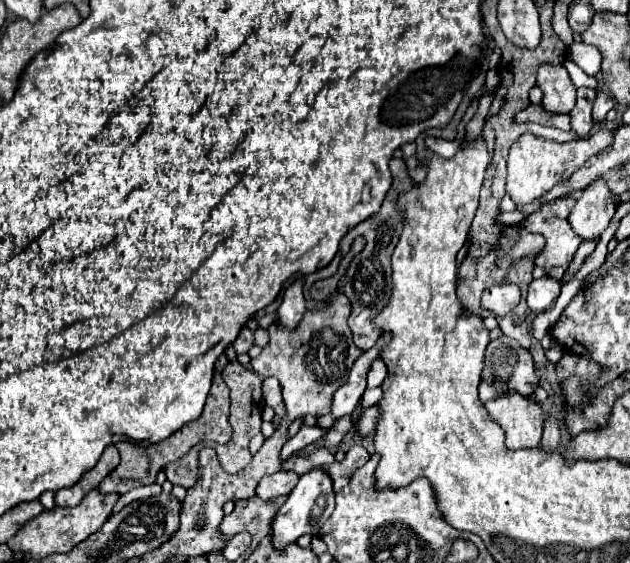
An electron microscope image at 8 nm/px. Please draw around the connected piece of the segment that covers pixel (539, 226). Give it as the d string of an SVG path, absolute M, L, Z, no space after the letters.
M566 195L566 197L560 197L558 201L552 201L552 203L542 205L540 211L532 213L532 215L524 221L524 229L528 229L530 233L540 233L540 235L546 237L546 255L538 255L538 257L534 259L534 263L540 265L542 269L546 269L546 273L548 273L550 277L554 277L554 279L562 279L564 271L568 269L570 261L572 261L574 255L576 255L578 245L582 243L582 241L578 241L578 235L574 233L574 229L572 229L570 223L568 223L568 215L570 215L570 211L574 209L574 205L576 205L576 199L574 199L572 195Z

